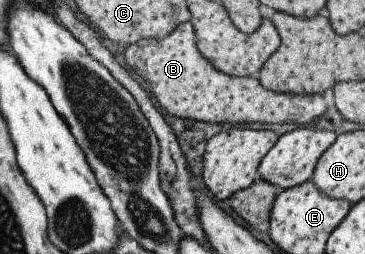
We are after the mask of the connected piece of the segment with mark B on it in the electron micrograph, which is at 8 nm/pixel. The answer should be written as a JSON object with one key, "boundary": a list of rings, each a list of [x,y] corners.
{"boundary":[[[190,22],[179,24],[169,35],[156,40],[155,38],[143,38],[123,49],[123,57],[145,83],[151,95],[157,99],[157,103],[173,117],[205,121],[208,124],[239,125],[239,123],[297,123],[308,125],[320,115],[323,115],[325,101],[319,94],[291,95],[289,93],[277,93],[266,90],[255,77],[233,77],[216,70],[199,52],[195,45],[194,31]]]}

